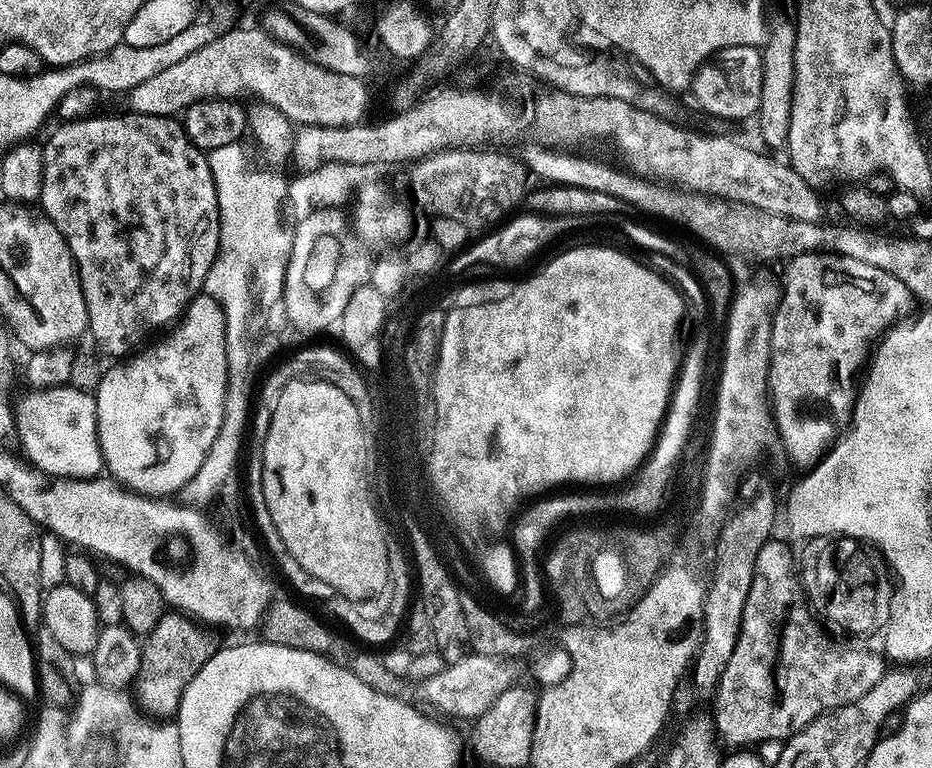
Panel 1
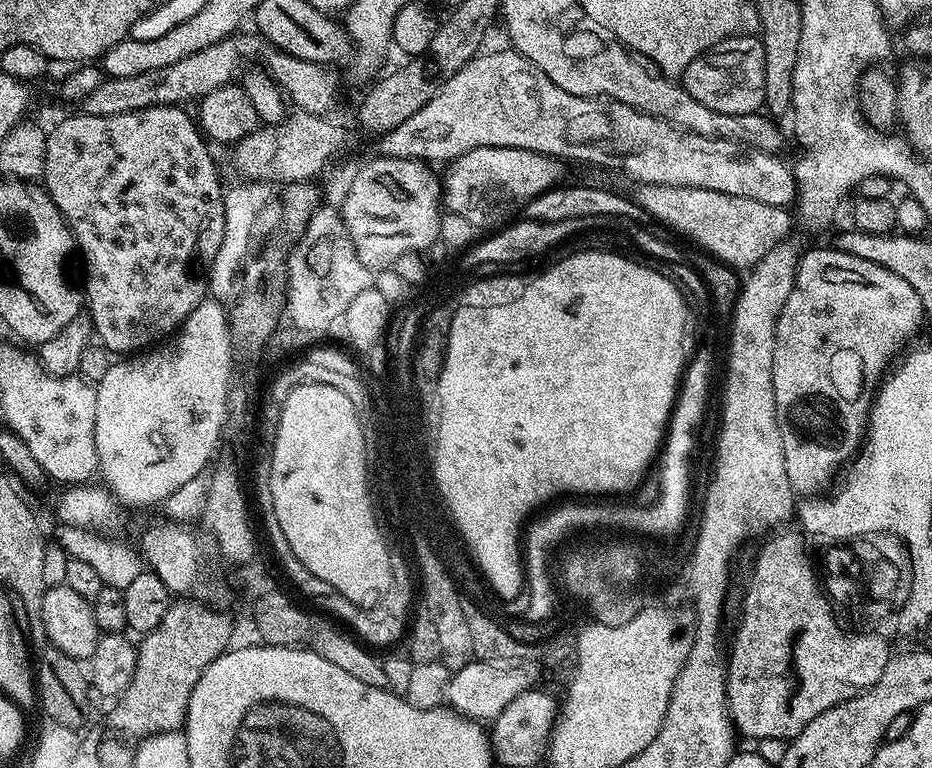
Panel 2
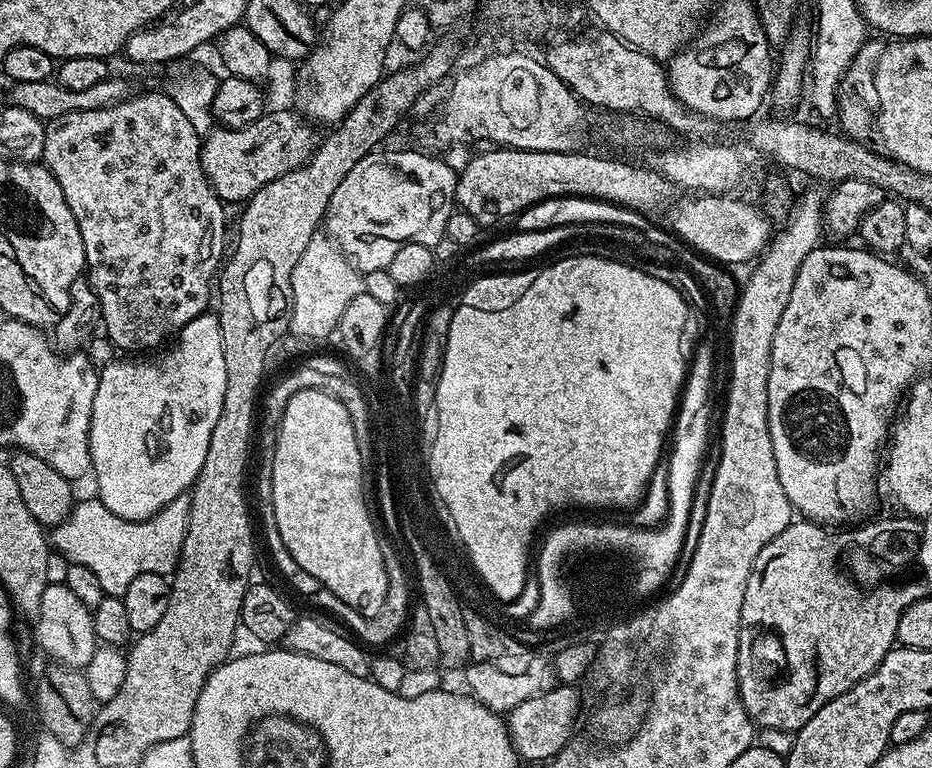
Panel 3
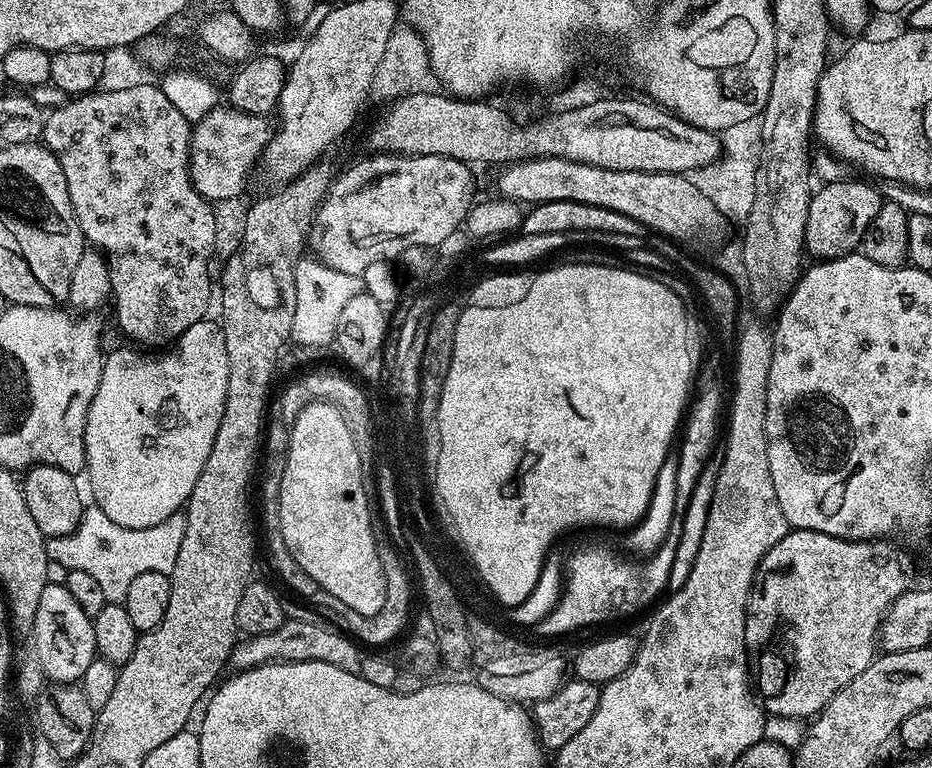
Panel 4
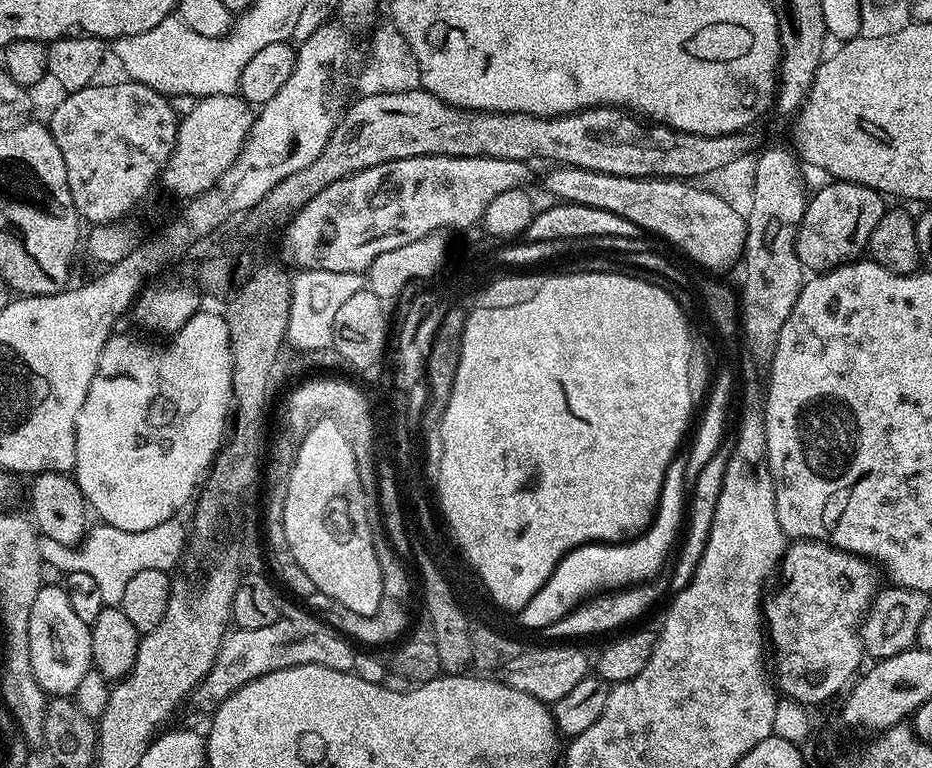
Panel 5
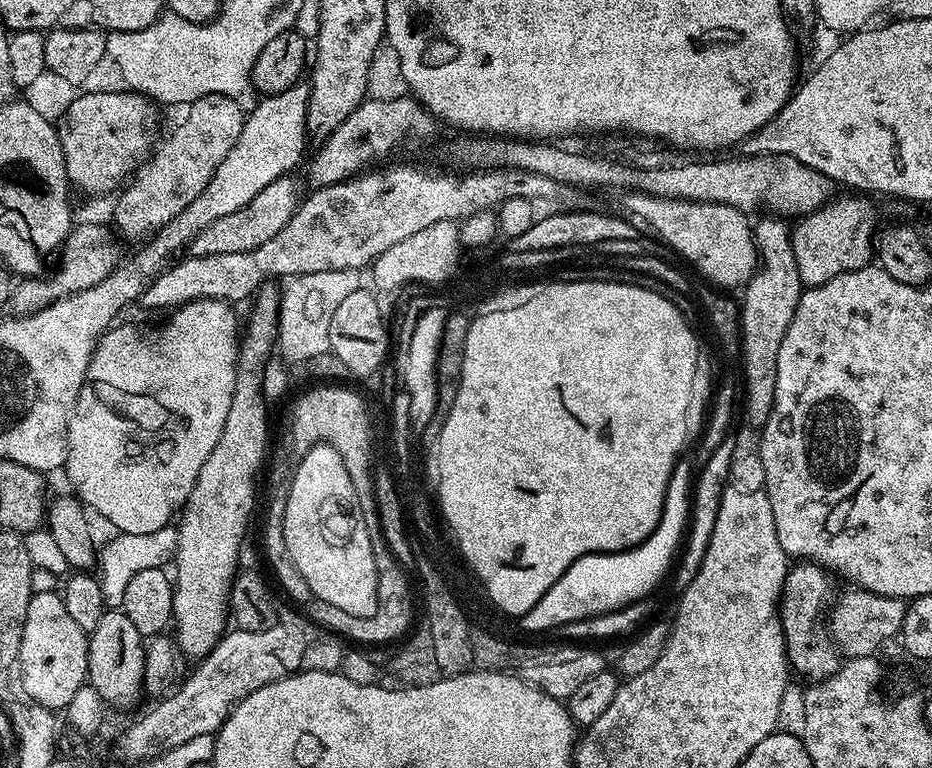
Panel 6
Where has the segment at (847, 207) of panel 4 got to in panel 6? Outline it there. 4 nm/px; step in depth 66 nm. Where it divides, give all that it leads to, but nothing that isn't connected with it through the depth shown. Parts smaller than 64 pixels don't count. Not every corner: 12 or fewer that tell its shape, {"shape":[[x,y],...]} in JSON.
{"shape":[[837,195],[792,228],[801,285],[873,263],[876,212]]}

